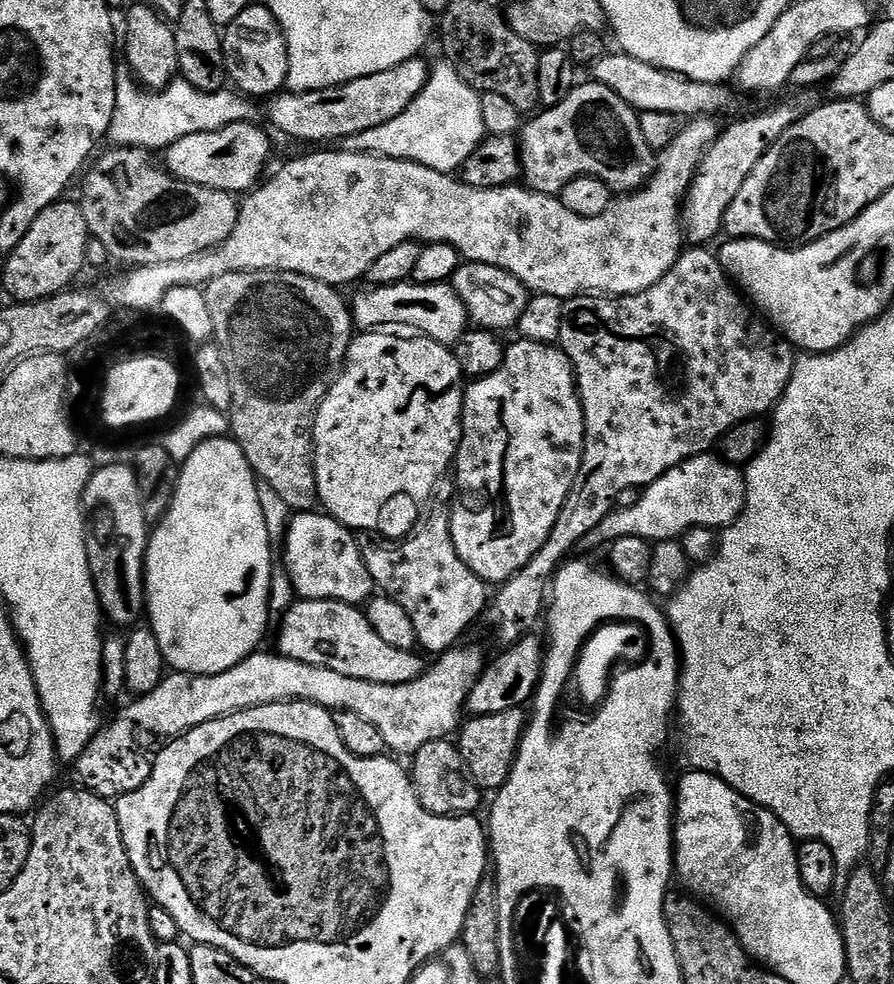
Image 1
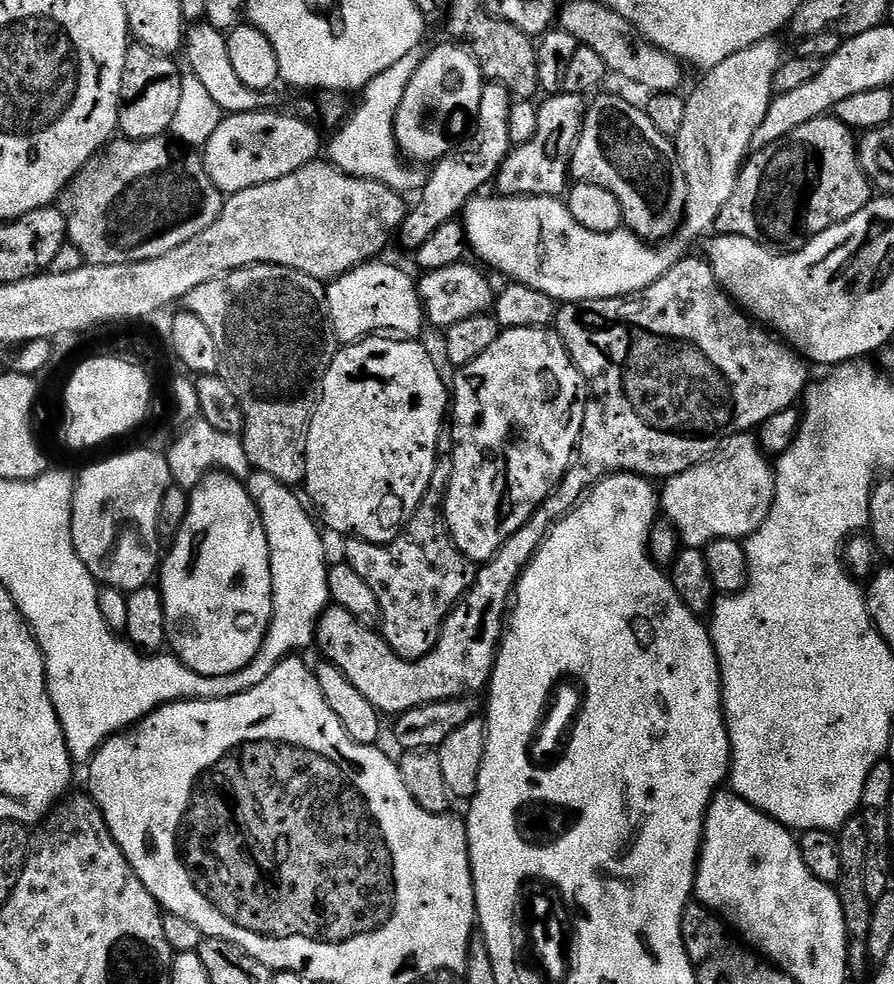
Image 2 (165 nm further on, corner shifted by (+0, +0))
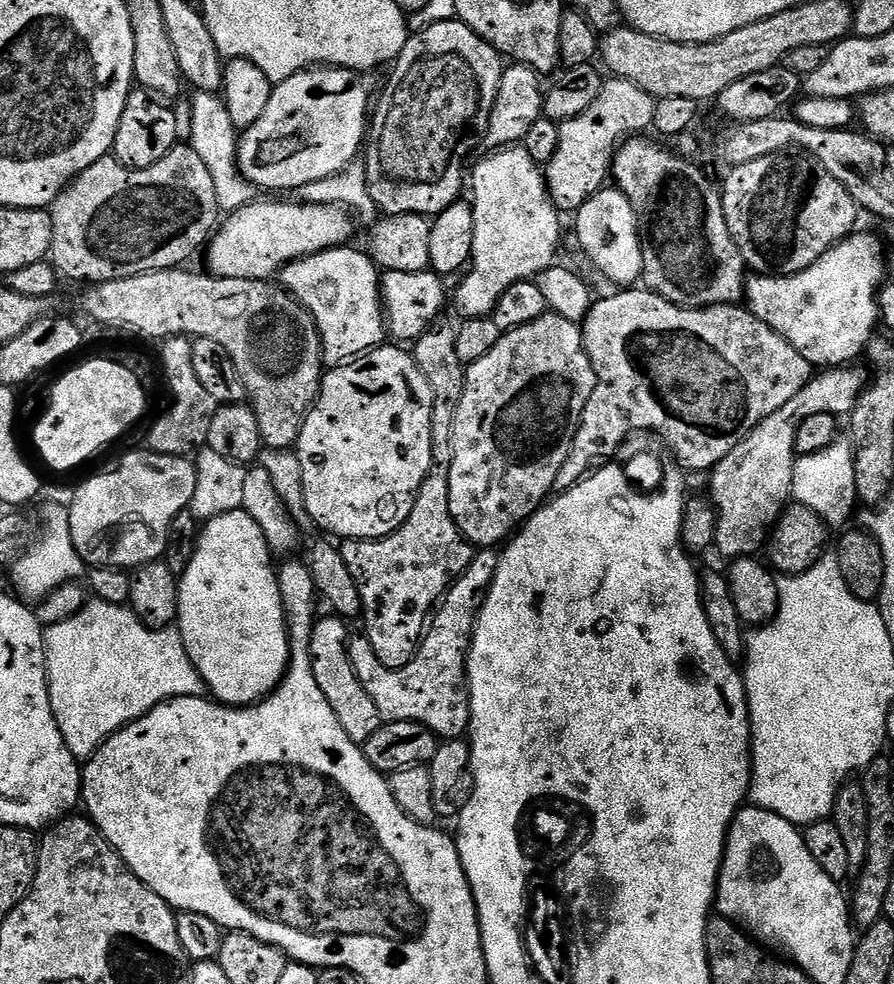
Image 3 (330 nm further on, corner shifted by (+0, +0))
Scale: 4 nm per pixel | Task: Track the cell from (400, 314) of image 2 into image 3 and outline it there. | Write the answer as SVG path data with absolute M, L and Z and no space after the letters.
M341 246L327 248L312 256L290 262L278 273L278 283L290 293L304 309L312 315L320 335L320 346L324 351L324 363L328 366L339 366L365 352L377 347L386 336L386 309L380 299L381 273L367 251Z

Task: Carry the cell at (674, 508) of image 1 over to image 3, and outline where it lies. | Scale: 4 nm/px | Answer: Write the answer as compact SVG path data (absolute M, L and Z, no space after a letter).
M856 366L817 371L811 380L804 383L802 390L782 406L782 410L774 410L774 414L758 422L751 434L742 438L738 446L734 446L734 450L730 450L730 454L711 469L706 488L712 505L716 507L715 551L727 558L756 556L759 548L761 551L767 545L773 525L794 492L792 466L797 459L798 426L813 414L848 418L865 387L866 378L864 380Z

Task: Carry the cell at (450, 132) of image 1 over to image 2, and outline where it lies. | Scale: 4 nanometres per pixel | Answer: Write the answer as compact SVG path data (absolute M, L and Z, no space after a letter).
M373 82L368 85L363 93L364 105L353 111L351 116L339 125L336 137L326 144L327 163L333 164L338 170L342 170L351 176L357 176L363 180L377 180L386 186L390 186L401 194L408 194L408 191L419 190L428 181L428 172L416 166L409 166L402 159L402 153L396 146L396 111L400 105L400 98L404 94L404 84L384 84L385 82Z

